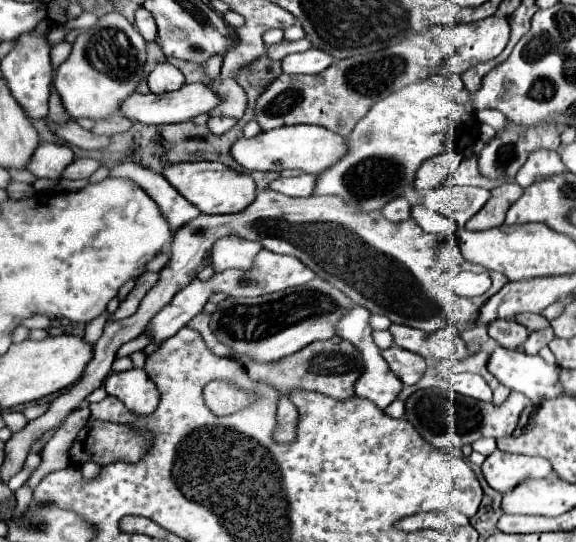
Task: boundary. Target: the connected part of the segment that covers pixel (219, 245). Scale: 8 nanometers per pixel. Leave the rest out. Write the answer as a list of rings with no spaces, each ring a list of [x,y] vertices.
[[[237,237],[219,239],[213,247],[213,253],[211,253],[213,271],[215,273],[227,271],[227,269],[249,271],[249,269],[253,269],[255,255],[261,249],[262,245],[247,241],[247,239],[237,239]]]

